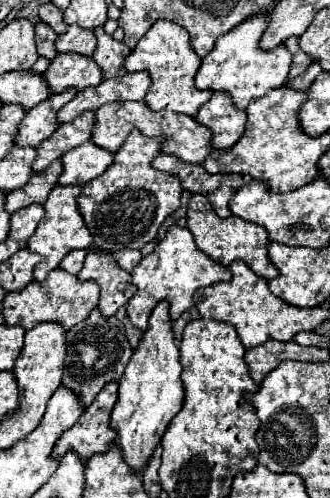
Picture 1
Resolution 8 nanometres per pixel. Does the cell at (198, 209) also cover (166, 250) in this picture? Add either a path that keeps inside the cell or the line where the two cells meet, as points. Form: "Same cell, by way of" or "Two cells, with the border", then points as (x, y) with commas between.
Two cells, with the border (186, 226), (193, 234), (195, 245), (203, 253), (206, 253), (213, 261), (229, 266)

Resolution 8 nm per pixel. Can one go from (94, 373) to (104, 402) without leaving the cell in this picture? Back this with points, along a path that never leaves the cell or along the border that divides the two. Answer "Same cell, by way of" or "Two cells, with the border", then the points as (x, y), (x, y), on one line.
Two cells, with the border (86, 408), (93, 403), (95, 397), (107, 383), (111, 381), (118, 382)

